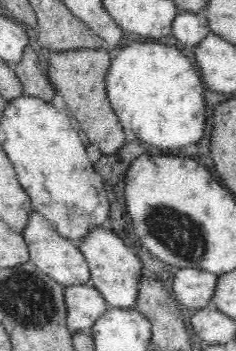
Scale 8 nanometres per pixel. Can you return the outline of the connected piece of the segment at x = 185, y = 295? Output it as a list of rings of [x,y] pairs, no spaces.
[[[195,267],[180,268],[172,280],[172,292],[179,305],[198,310],[211,305],[217,275]]]

